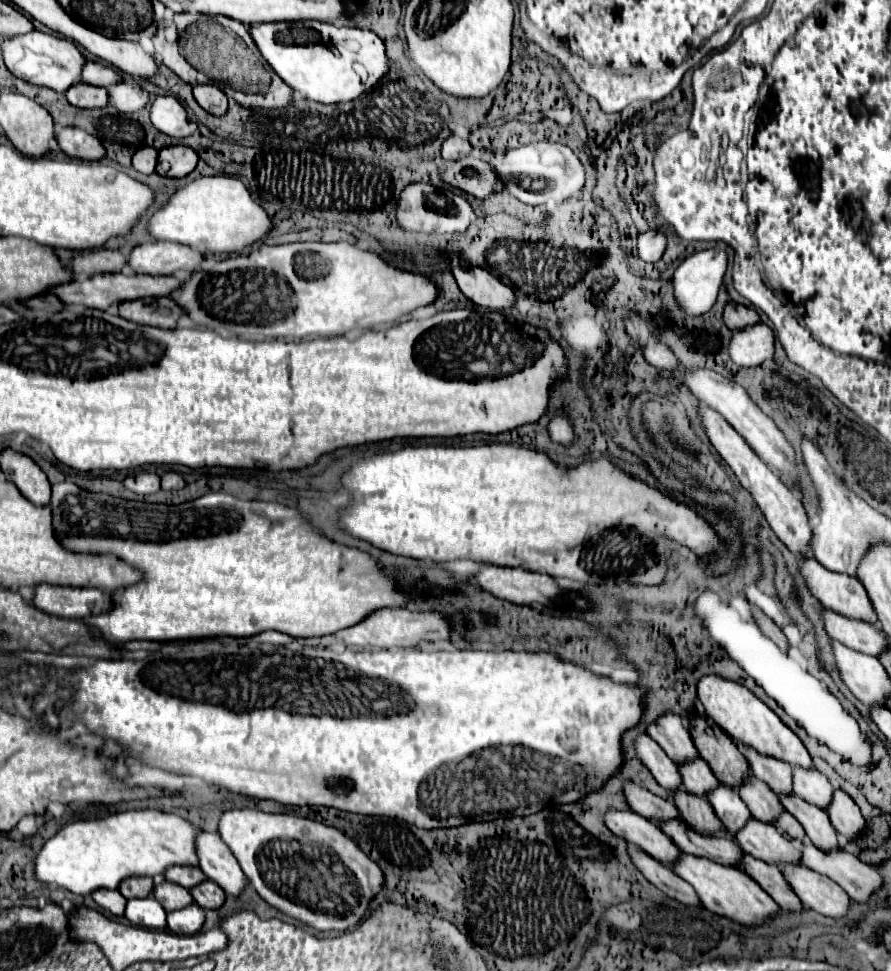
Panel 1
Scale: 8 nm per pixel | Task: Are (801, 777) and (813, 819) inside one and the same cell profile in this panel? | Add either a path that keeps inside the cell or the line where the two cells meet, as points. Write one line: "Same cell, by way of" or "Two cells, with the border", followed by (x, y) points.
Two cells, with the border (793, 791), (810, 804), (815, 804), (818, 808), (825, 809)

